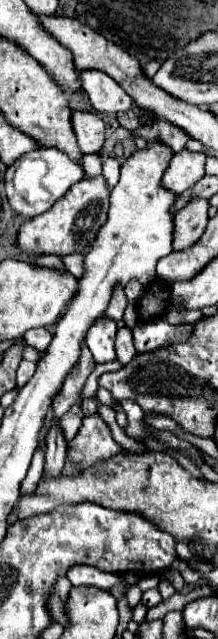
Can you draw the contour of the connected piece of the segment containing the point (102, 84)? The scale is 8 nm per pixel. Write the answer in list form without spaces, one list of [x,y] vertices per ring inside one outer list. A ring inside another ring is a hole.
[[[96,69],[82,71],[80,81],[82,89],[88,93],[88,99],[96,111],[118,115],[130,111],[134,105],[130,95],[110,75],[102,71]]]

